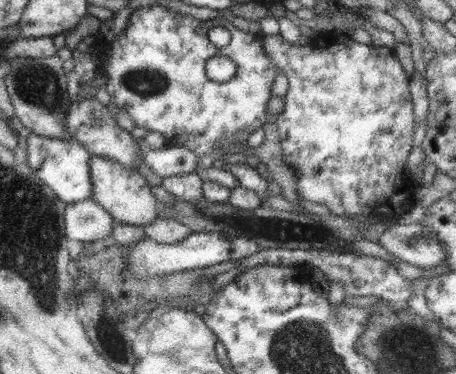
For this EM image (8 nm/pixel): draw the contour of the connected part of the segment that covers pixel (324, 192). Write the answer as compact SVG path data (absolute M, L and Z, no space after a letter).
M339 30L322 33L315 37L315 42L311 46L301 46L298 44L290 45L283 42L278 35L258 34L263 52L269 57L270 63L282 72L287 79L288 87L285 94L281 97L284 104L281 112L275 117L276 130L278 133L279 146L281 148L281 160L287 168L293 171L296 178L296 194L303 200L314 202L325 206L330 214L339 217L356 216L362 219L368 218L369 214L383 214L383 216L397 216L409 212L413 206L413 191L418 187L411 179L407 168L407 156L412 148L412 138L415 126L413 125L413 107L411 107L411 97L407 83L409 79L405 75L403 68L395 57L395 51L383 45L367 45L353 41L347 34Z

